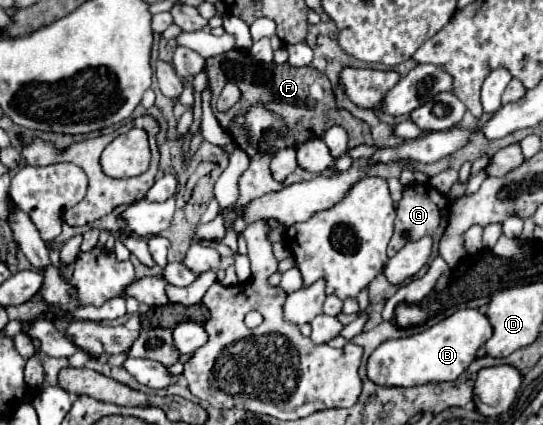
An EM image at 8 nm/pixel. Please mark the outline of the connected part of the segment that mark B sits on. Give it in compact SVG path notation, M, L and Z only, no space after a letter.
M458 310L442 322L408 338L382 342L368 358L366 376L378 386L410 388L428 382L450 382L456 380L476 358L476 350L492 336L488 318L480 310Z

